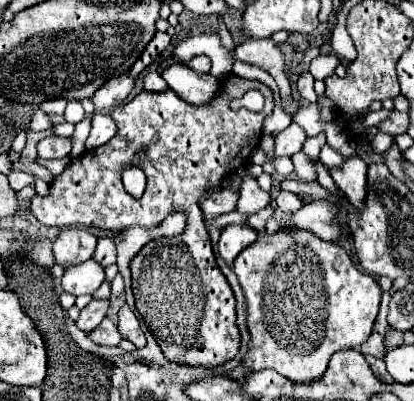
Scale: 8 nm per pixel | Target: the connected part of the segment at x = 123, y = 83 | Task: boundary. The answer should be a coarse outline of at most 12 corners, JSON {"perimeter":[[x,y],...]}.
{"perimeter":[[122,73],[106,81],[90,101],[104,111],[122,103],[134,79]]}

